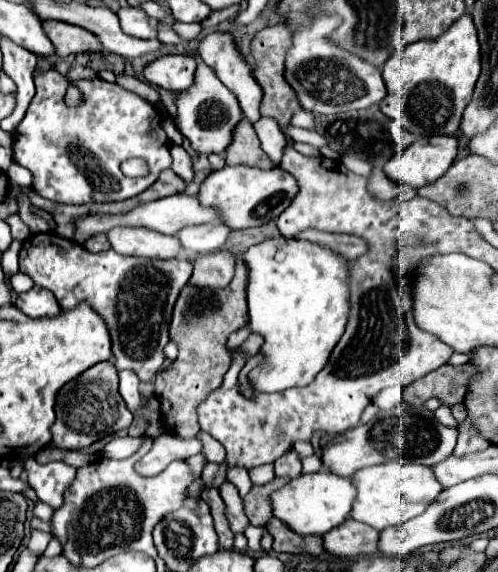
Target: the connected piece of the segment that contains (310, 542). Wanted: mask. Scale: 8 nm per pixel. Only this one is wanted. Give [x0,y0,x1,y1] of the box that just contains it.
[266,517,324,555]

